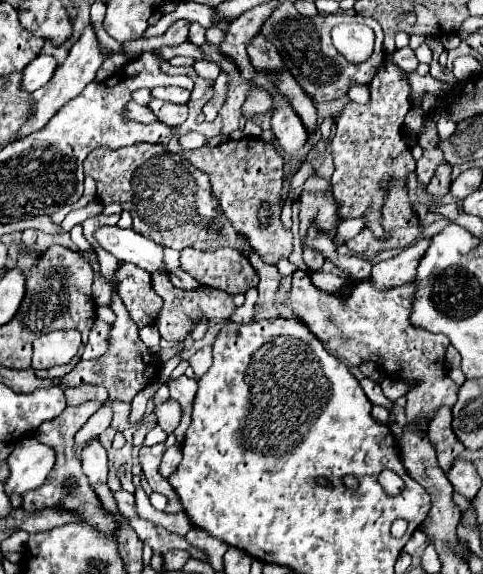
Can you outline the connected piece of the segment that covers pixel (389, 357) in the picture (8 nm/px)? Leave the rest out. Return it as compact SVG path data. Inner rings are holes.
M297 271L293 275L293 287L289 293L289 305L293 307L293 311L307 323L307 327L321 339L327 343L327 349L337 353L339 357L347 359L351 365L359 367L361 361L373 361L381 365L399 365L397 377L403 381L417 381L415 389L407 393L407 421L421 421L427 423L433 417L433 411L441 405L449 405L453 407L453 403L457 401L457 391L459 387L449 379L449 371L445 367L445 349L449 345L449 339L445 335L433 335L429 331L417 331L415 327L411 327L409 323L409 301L413 297L413 283L405 285L405 287L395 287L389 291L377 291L375 287L371 287L369 281L363 281L359 285L353 287L353 291L349 293L349 297L339 299L335 295L323 293L319 291L311 279L309 273L305 271Z

